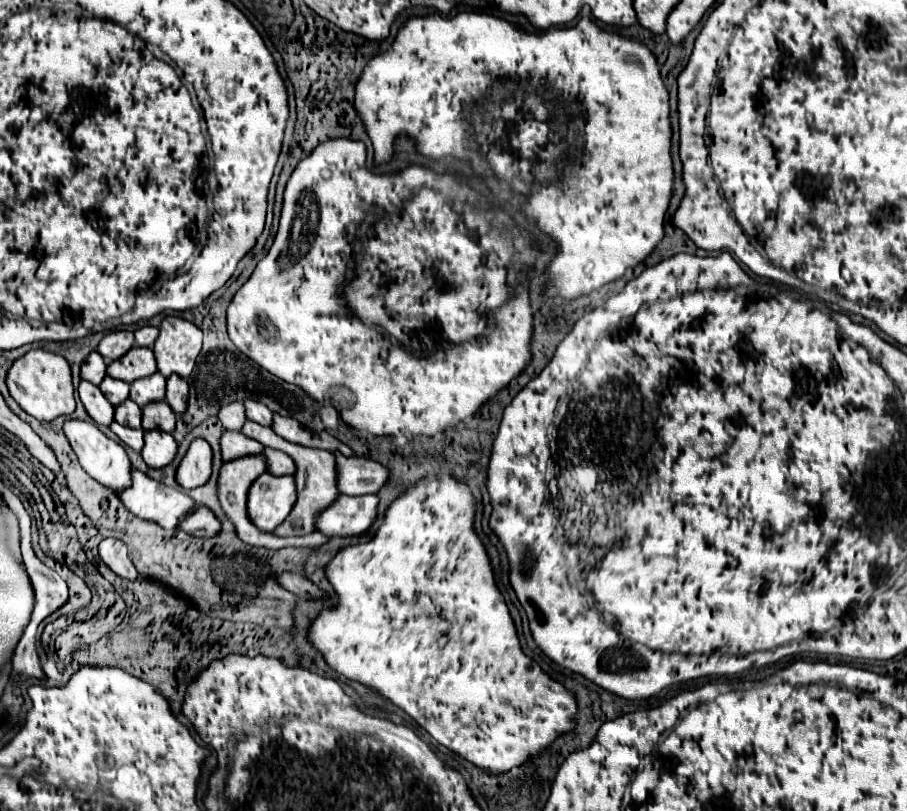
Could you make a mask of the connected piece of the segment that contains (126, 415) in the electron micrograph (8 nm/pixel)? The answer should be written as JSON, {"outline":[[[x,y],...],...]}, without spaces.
{"outline":[[[124,401],[124,405],[116,407],[116,417],[114,417],[120,425],[132,427],[132,429],[140,429],[140,421],[142,421],[142,409],[132,401]]]}

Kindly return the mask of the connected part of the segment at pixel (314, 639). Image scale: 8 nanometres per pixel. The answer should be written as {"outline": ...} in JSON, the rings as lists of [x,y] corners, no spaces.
{"outline":[[[440,473],[432,479],[418,481],[414,487],[408,487],[400,499],[396,499],[388,511],[386,521],[382,523],[380,531],[376,533],[376,539],[346,547],[342,549],[326,567],[326,577],[330,579],[332,587],[336,589],[340,597],[340,605],[332,611],[322,611],[310,625],[310,643],[324,655],[326,663],[346,679],[360,681],[362,685],[374,689],[376,693],[390,699],[394,705],[402,707],[420,727],[424,727],[440,745],[450,747],[454,753],[462,755],[470,763],[474,763],[480,769],[486,769],[490,773],[504,773],[512,769],[514,765],[522,765],[528,759],[536,759],[544,747],[548,747],[558,733],[564,733],[574,727],[574,715],[576,715],[576,701],[572,701],[572,693],[568,693],[560,683],[550,679],[538,663],[534,663],[530,657],[524,655],[520,649],[520,641],[516,637],[514,621],[508,613],[508,607],[504,603],[504,597],[500,595],[492,565],[486,555],[486,549],[478,535],[474,533],[474,499],[466,485],[458,483],[452,475]]]}

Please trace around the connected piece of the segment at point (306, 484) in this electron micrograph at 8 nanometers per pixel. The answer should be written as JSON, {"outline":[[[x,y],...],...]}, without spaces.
{"outline":[[[246,421],[242,433],[250,439],[260,441],[264,447],[276,447],[280,451],[284,451],[286,455],[290,455],[296,461],[296,485],[298,485],[298,501],[292,509],[292,513],[288,515],[288,519],[284,521],[284,525],[280,525],[274,535],[278,537],[294,537],[294,535],[308,535],[312,531],[316,531],[316,517],[318,513],[322,513],[324,509],[328,509],[330,505],[334,505],[334,501],[340,497],[338,491],[338,471],[336,471],[336,457],[332,457],[332,453],[324,453],[322,449],[304,449],[302,445],[292,445],[290,441],[284,441],[282,437],[278,437],[272,429],[264,429],[262,425],[256,425],[254,421]]]}

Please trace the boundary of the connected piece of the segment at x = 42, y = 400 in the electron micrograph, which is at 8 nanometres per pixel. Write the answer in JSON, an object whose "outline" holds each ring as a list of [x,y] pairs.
{"outline":[[[32,349],[24,357],[16,359],[8,371],[8,389],[14,401],[32,417],[40,421],[54,421],[60,415],[72,415],[76,409],[74,401],[74,385],[72,385],[72,371],[68,361],[62,355]]]}

